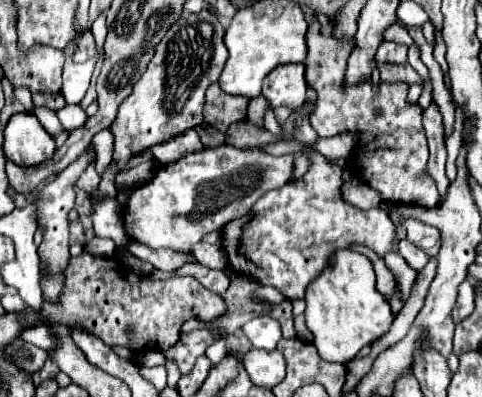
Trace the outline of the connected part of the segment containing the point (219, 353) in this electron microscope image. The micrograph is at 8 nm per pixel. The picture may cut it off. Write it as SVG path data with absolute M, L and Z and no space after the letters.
M221 329L221 339L217 339L213 345L209 345L209 349L205 351L205 355L215 363L215 361L221 361L221 357L227 353L225 351L225 341L227 341L227 331Z

